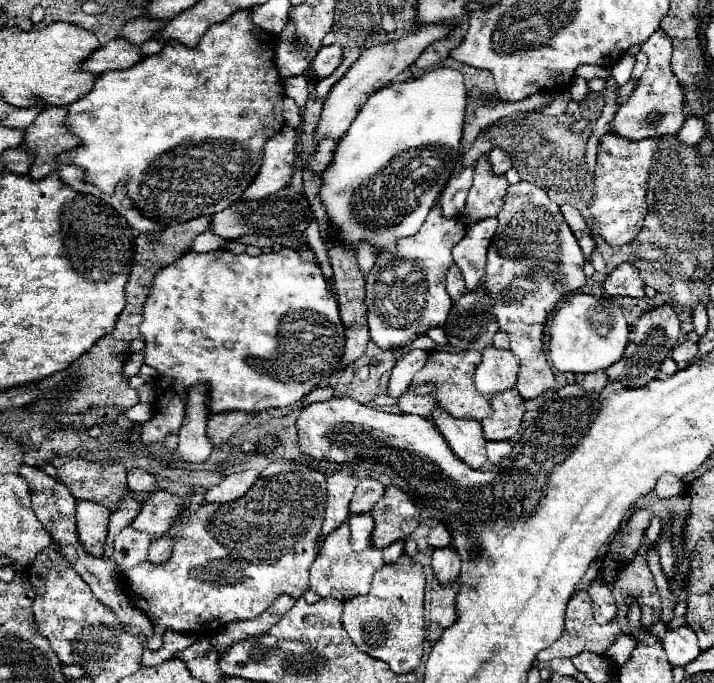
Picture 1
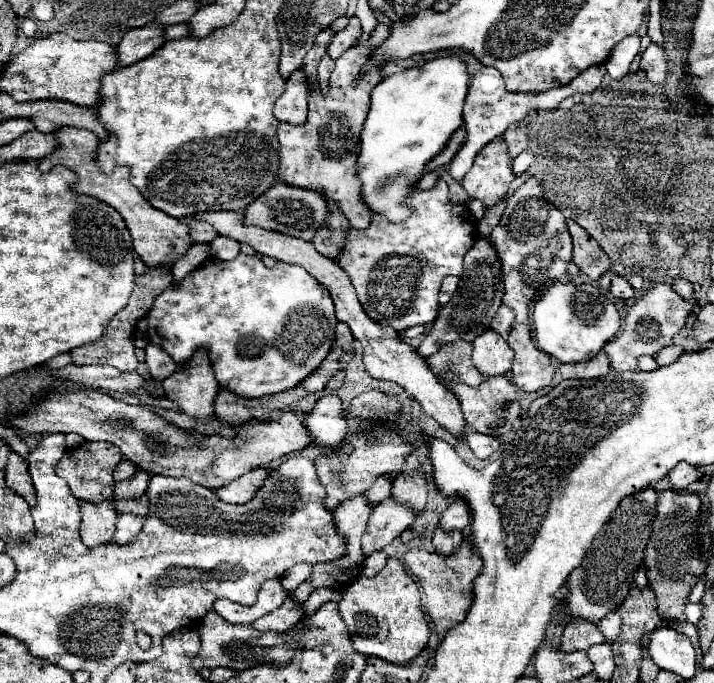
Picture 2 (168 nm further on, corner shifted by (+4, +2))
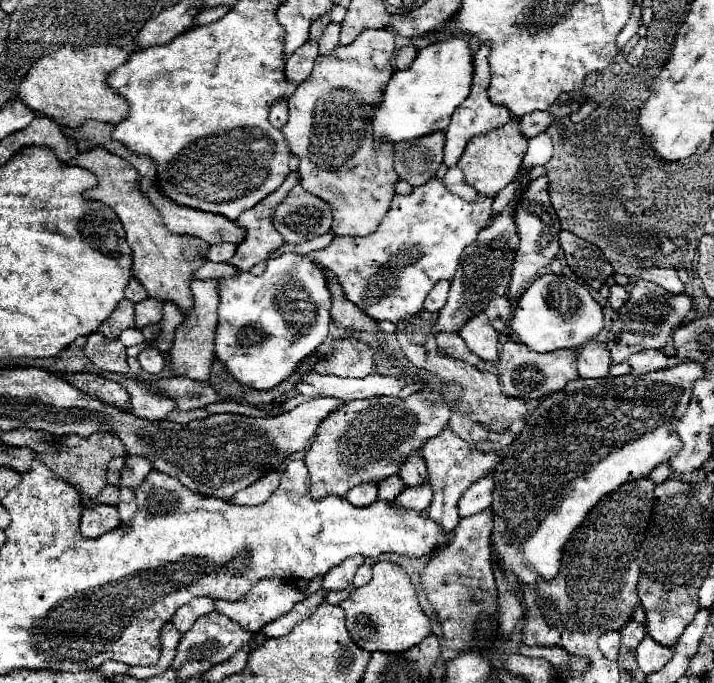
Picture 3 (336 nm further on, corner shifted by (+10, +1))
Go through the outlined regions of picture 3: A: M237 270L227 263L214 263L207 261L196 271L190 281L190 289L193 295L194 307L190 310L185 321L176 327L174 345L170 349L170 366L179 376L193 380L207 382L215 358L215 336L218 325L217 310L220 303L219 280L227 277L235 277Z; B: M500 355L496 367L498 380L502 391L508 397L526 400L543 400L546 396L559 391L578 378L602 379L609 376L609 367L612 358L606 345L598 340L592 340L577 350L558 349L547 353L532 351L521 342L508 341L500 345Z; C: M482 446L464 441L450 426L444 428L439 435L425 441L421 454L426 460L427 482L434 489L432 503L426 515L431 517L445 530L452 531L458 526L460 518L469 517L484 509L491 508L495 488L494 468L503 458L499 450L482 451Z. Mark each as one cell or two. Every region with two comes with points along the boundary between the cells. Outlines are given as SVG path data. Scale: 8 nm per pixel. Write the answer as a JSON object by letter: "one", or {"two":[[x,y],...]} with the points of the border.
{"A":{"two":[[193,278],[215,277],[218,280]]},"B":{"two":[[577,350],[576,369],[580,377]]},"C":{"two":[[492,474],[489,473],[476,480],[458,499],[457,506],[460,517]]}}

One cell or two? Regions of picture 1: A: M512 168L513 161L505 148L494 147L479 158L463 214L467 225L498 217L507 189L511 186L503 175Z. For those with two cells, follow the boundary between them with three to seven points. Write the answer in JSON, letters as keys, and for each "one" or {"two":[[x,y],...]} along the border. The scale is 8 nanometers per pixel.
{"A":{"two":[[488,154],[487,159],[490,163],[490,168],[494,173],[502,175]]}}

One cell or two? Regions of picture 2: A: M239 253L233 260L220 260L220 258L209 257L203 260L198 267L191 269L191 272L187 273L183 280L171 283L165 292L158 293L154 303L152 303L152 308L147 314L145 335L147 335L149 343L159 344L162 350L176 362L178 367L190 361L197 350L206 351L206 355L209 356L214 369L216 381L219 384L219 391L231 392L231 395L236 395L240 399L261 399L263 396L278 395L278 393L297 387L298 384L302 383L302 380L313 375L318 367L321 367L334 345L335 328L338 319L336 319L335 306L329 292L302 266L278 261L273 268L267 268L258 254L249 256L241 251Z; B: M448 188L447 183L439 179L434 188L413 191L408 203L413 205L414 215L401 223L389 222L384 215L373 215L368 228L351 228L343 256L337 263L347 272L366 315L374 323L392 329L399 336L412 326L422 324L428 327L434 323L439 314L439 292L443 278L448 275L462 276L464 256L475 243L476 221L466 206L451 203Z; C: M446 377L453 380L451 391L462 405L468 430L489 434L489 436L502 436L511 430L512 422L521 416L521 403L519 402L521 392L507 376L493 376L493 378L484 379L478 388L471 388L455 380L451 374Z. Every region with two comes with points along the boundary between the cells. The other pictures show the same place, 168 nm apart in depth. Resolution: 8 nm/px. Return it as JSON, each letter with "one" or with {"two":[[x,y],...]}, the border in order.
{"A":"one","B":"one","C":"one"}

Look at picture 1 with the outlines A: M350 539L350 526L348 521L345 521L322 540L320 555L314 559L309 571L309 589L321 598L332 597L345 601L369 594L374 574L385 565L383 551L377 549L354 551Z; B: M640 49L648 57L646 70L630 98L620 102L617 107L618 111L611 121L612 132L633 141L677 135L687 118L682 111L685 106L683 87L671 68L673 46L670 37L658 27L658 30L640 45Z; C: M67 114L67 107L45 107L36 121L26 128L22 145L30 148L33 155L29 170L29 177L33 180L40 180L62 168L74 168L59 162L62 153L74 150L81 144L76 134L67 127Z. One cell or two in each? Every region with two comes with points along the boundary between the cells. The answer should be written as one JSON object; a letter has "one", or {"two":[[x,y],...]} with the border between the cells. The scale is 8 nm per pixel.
{"A":"one","B":"one","C":"one"}

